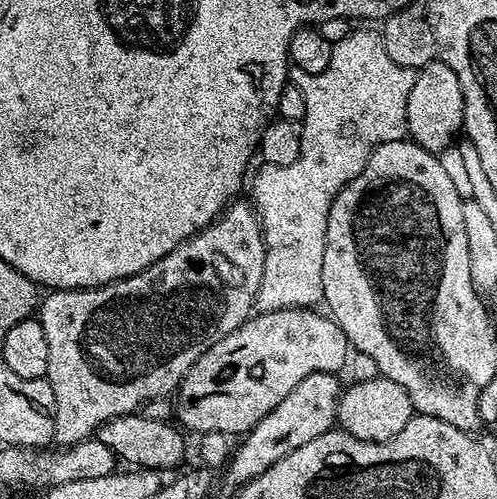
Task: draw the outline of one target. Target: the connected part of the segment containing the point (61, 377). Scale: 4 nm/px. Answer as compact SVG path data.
M236 200L228 209L204 230L199 230L192 238L186 239L174 252L162 256L150 268L146 268L140 274L129 278L120 278L117 282L111 282L105 286L95 286L89 290L52 290L43 295L38 306L38 320L42 324L42 332L46 332L46 344L50 355L50 364L46 375L50 388L54 388L54 404L56 405L56 436L55 441L61 447L76 446L93 437L99 431L103 422L114 420L118 416L137 413L142 406L156 397L169 397L173 392L179 391L180 382L190 372L194 360L206 352L206 348L214 348L222 336L230 336L243 322L247 322L253 313L256 304L258 284L262 280L262 268L264 267L264 233L260 227L260 215L256 213L256 207L251 201L240 202Z

